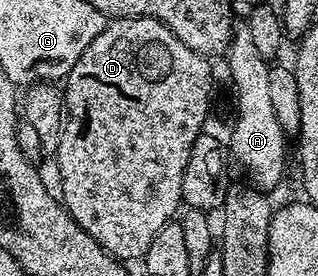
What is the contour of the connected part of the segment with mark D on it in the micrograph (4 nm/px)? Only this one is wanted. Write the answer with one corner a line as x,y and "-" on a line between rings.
140,16
114,18
105,25
103,32
99,32
99,36
95,36
95,40
91,40
87,52
83,52
83,56
75,60
63,79
63,125
55,151
57,170
61,173
59,198
69,215
77,221
79,228
87,231
105,249
105,253
118,260
144,259
147,248
151,248
151,240
155,240
155,236
165,225
174,221
175,215
182,209
183,172
193,151
194,140
206,129
205,117
209,114
209,93
213,90
213,70
209,67
209,62
206,55
187,48
187,44
183,44
183,40
176,38
171,28
167,28
159,20

